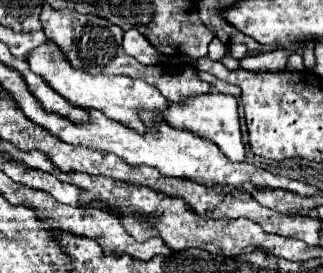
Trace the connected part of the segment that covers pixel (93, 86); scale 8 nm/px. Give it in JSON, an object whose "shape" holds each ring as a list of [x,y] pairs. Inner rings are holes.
{"shape":[[[49,41],[37,49],[33,49],[27,55],[27,63],[31,65],[31,71],[41,75],[47,85],[57,91],[61,97],[65,97],[69,103],[73,103],[75,107],[81,109],[97,109],[101,113],[105,113],[109,119],[115,119],[127,127],[131,127],[137,133],[145,133],[147,127],[141,121],[141,111],[149,111],[153,113],[157,119],[163,119],[163,113],[169,105],[169,101],[151,85],[147,85],[145,81],[139,79],[131,79],[131,77],[107,77],[107,75],[99,75],[99,77],[91,77],[89,73],[83,73],[79,69],[71,69],[71,65],[67,65],[67,59],[59,53],[59,47]]]}

